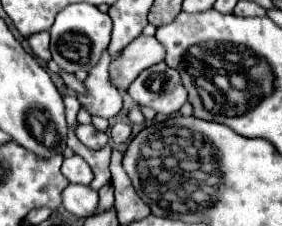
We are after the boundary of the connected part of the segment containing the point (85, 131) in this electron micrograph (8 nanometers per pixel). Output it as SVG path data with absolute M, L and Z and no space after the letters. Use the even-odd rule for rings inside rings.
M77 125L77 129L75 129L75 135L77 135L77 139L85 145L85 147L89 147L89 149L101 149L101 147L105 147L107 145L107 141L109 141L109 135L107 133L103 133L103 131L97 131L93 125Z

